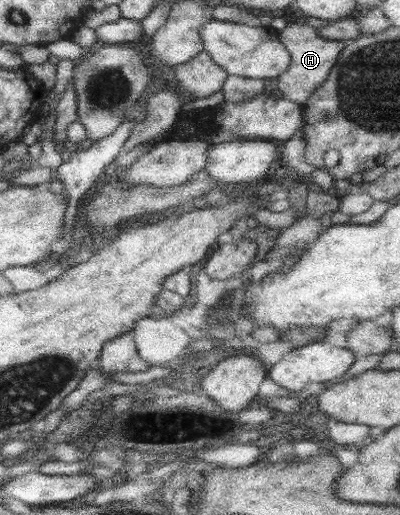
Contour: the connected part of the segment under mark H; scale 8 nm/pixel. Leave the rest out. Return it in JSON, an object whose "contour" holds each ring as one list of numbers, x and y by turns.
{"contour":[[289,24,278,33,278,39,290,53,289,67,277,77,279,91,281,91,284,99,302,105,328,78,331,68,335,65,347,42,323,39,323,37,317,35,315,27,309,27,305,24]]}

